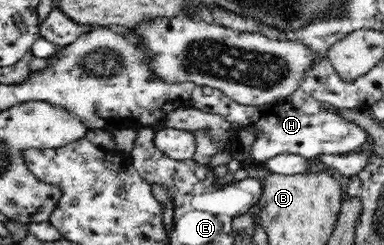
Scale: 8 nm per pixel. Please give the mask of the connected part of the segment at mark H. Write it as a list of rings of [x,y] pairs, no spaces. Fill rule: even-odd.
[[[195,85],[191,105],[204,113],[220,115],[230,124],[240,125],[240,129],[252,130],[255,142],[249,149],[249,158],[256,164],[266,163],[281,154],[294,153],[307,159],[315,159],[320,155],[354,154],[362,151],[362,145],[368,143],[367,132],[362,127],[324,110],[321,103],[302,91],[302,88],[269,105],[244,106],[227,97],[219,89]]]

